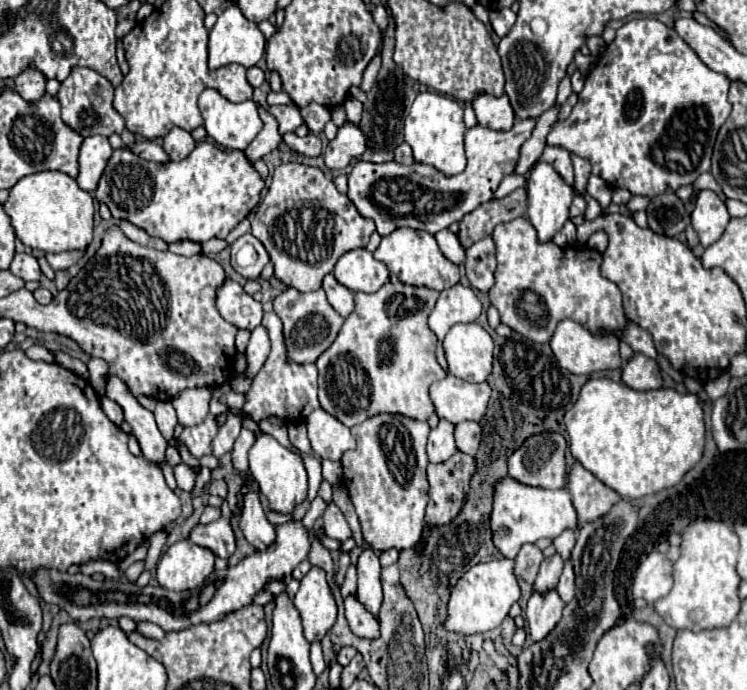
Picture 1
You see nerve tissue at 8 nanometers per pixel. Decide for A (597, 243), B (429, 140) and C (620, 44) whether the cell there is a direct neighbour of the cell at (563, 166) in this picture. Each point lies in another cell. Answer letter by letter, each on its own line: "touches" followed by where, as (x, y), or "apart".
A: apart
B: apart
C: touches (559, 147)

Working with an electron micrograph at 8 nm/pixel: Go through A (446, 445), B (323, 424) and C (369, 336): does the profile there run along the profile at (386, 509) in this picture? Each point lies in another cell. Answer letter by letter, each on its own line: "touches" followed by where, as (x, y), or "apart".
A: touches (426, 446)
B: touches (350, 449)
C: touches (390, 413)

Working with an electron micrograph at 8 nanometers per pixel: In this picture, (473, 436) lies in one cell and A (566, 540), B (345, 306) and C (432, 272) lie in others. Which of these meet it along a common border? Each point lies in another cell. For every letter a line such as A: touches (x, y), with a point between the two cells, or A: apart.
A: apart
B: apart
C: apart

